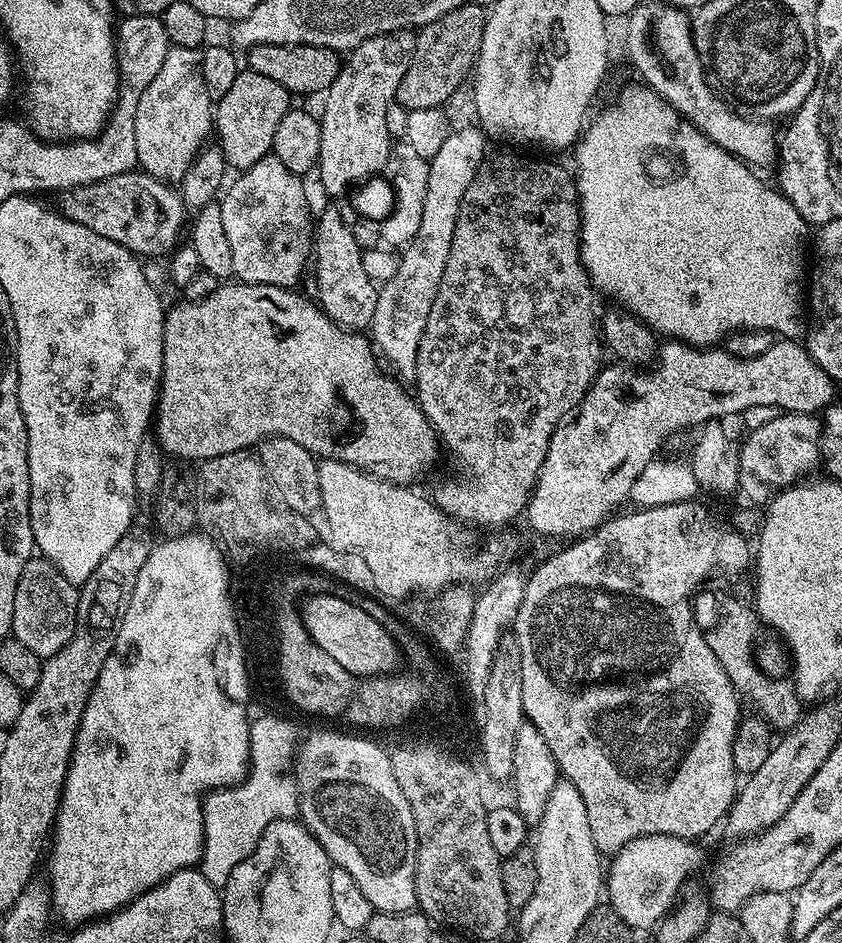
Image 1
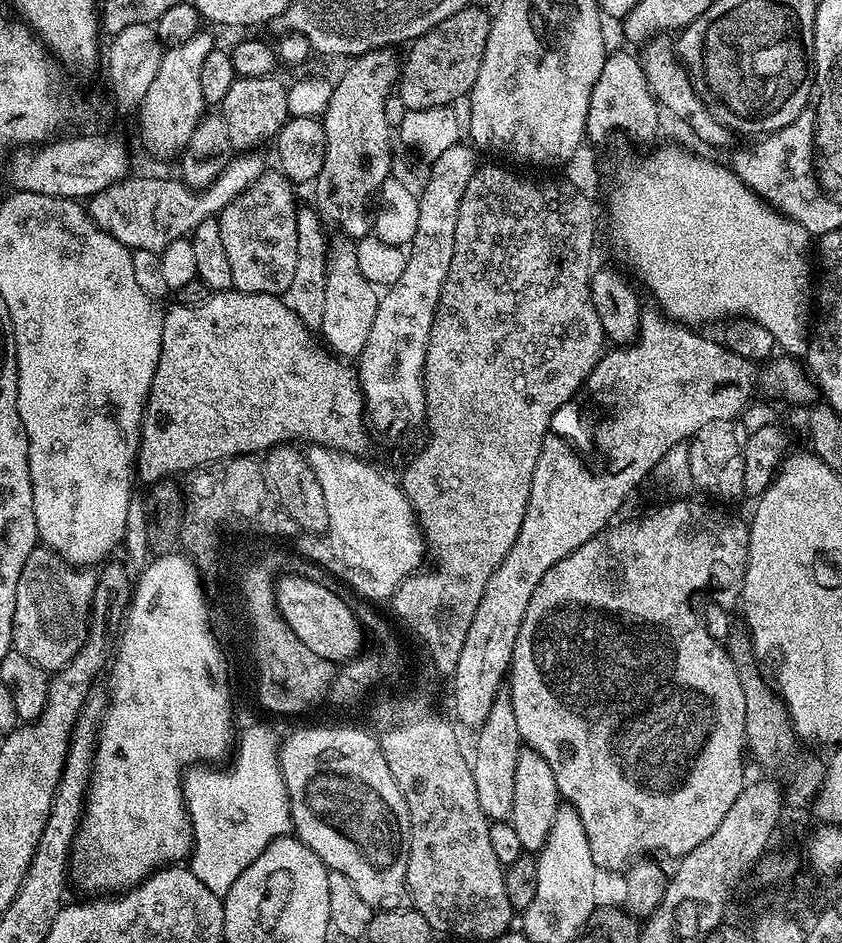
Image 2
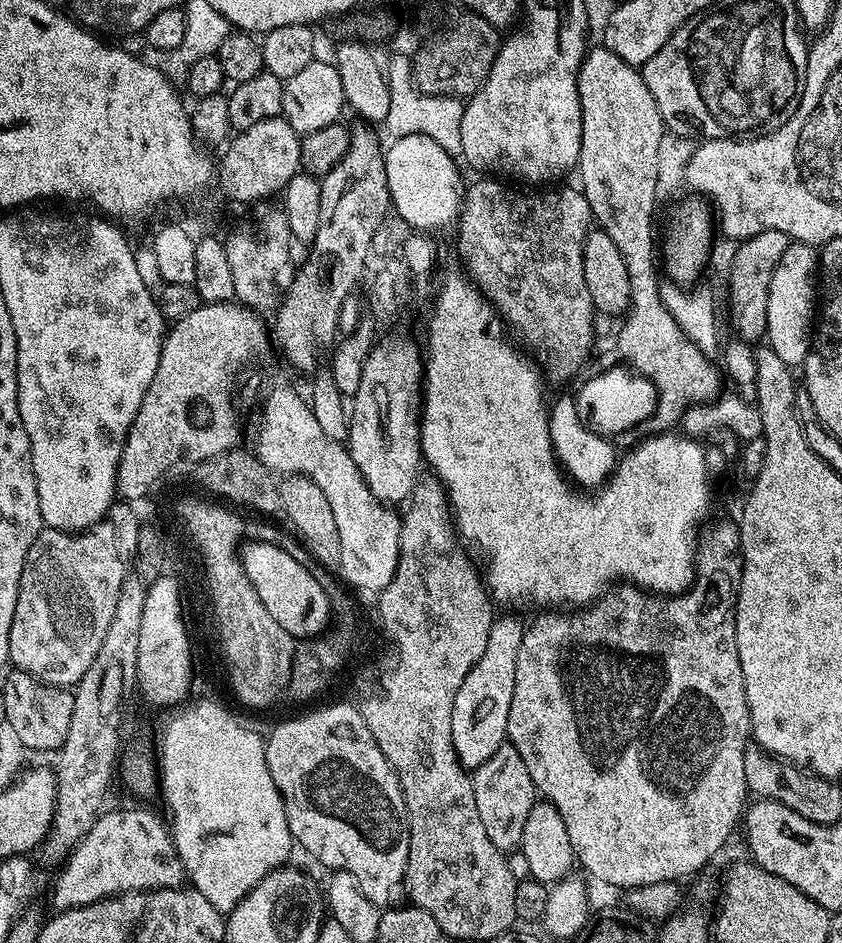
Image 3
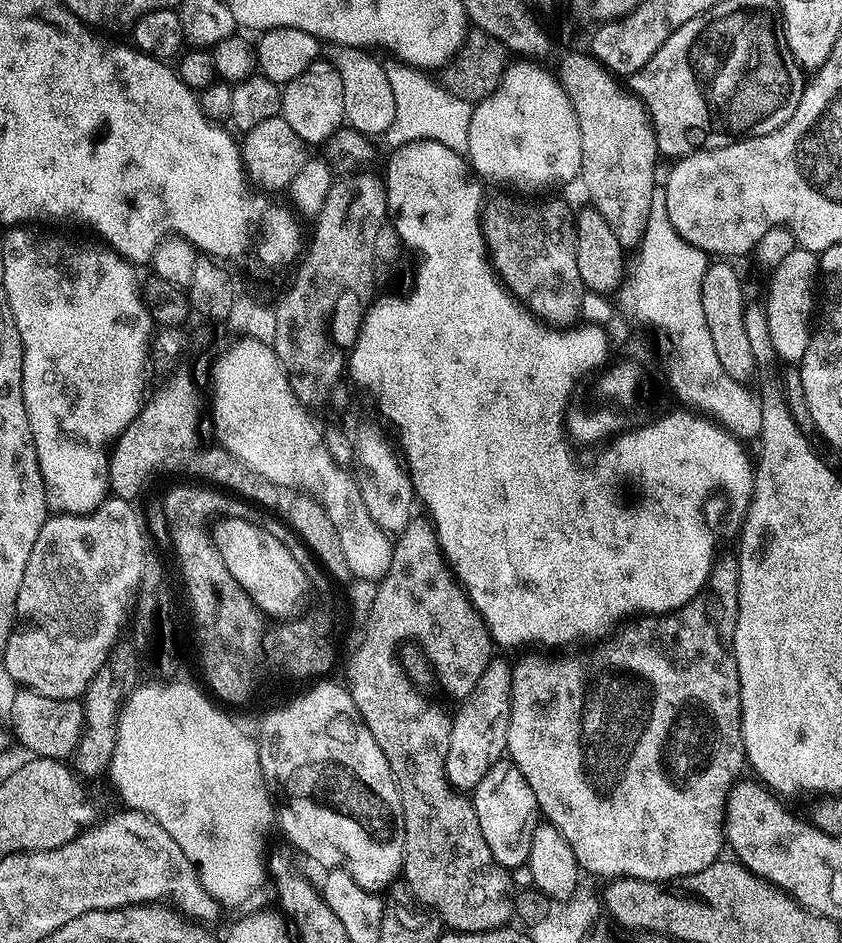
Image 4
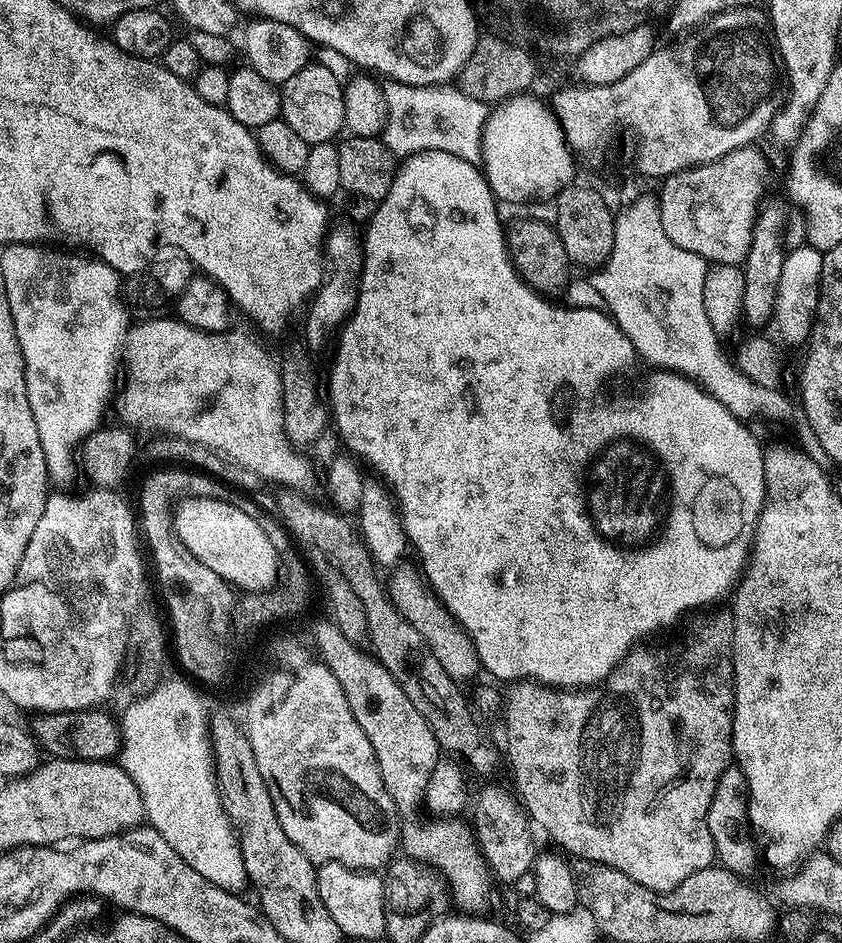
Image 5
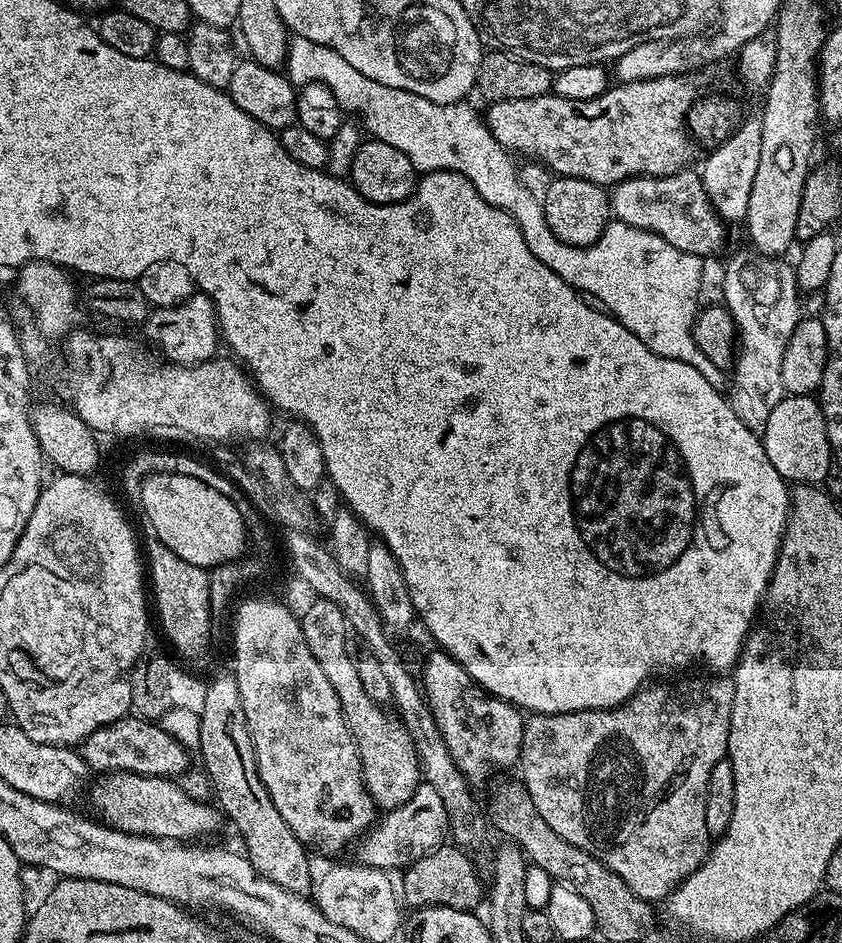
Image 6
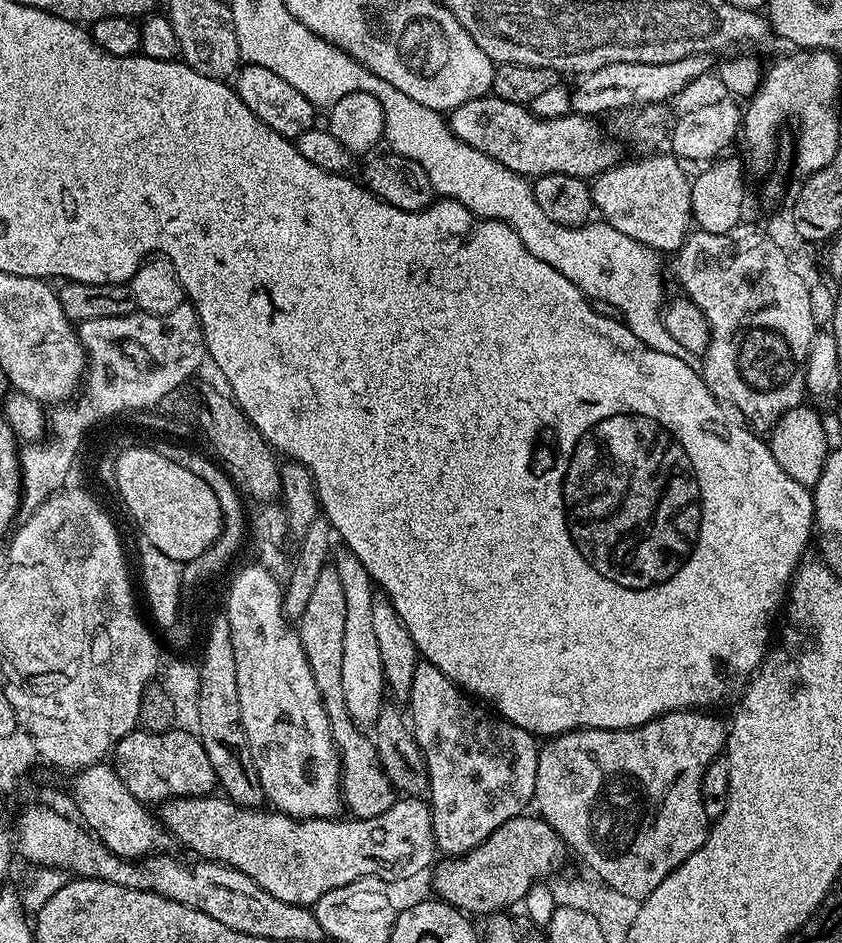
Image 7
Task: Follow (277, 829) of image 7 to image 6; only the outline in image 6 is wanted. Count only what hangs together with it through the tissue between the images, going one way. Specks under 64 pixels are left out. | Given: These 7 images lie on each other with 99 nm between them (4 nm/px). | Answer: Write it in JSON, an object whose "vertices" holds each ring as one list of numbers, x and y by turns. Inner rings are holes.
{"vertices":[[110,772,99,777,92,788,92,804,96,807,95,815,104,824,130,836,153,836,156,840,173,842,196,842,199,836,208,836,220,828,222,813,219,807,211,803,203,804,203,799,192,795,187,787,179,788,175,779,166,776,139,776,133,772],[421,782,414,790,410,802,402,802,402,806,387,809,360,837,355,845,355,859,371,868,403,870,418,862,418,858,432,855,435,848,445,843,448,835,448,818,446,807,442,804,442,794,438,794,428,783]]}

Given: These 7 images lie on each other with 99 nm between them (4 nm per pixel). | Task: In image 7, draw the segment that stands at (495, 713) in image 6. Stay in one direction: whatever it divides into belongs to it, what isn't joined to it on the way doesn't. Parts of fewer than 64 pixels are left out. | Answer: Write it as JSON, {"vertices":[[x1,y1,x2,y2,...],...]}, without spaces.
{"vertices":[[423,658,416,663,416,676,410,681,406,704,412,707,410,727,423,752,428,772,426,792,428,796,432,795,430,807,437,849,448,858,462,856,486,842,502,822,521,815,527,809,524,807,533,803,540,753,537,737,481,706,456,685,454,678,446,678,444,671,432,667,431,662]]}

